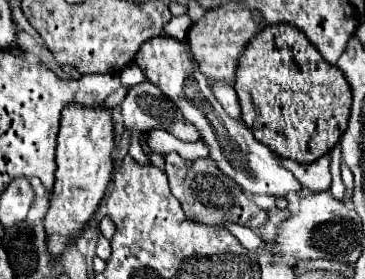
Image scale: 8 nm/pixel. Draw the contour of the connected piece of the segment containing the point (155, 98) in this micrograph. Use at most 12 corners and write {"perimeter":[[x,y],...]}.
{"perimeter":[[145,81],[121,103],[131,133],[163,129],[183,141],[199,133],[159,87]]}

